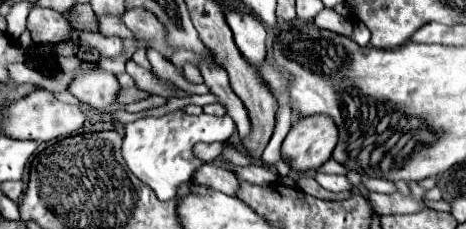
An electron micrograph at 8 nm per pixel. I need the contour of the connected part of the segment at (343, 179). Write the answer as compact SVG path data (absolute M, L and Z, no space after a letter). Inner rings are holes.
M316 173L314 179L318 181L318 185L322 185L328 191L340 193L340 191L352 191L352 183L348 181L346 175L328 175L328 173Z

